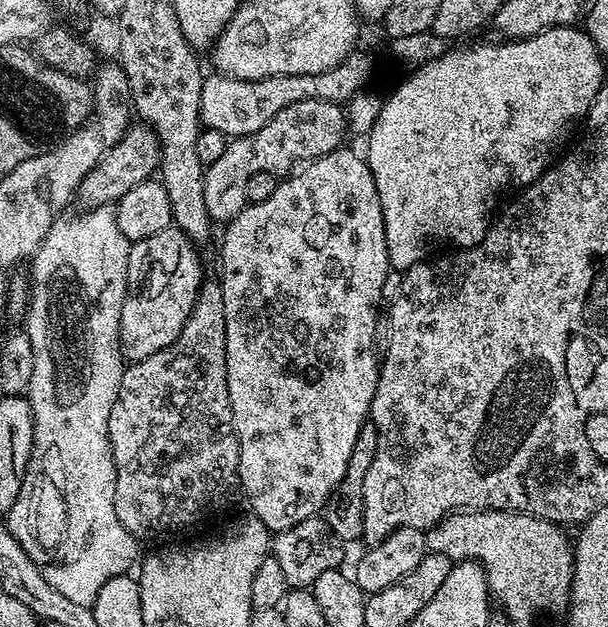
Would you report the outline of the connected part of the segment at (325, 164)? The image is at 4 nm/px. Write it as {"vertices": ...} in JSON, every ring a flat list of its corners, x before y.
{"vertices":[[341,149,313,159,295,173,281,178,266,201,245,205,233,219,228,220,223,231,218,282,222,285,222,301,226,301,226,381,240,446,239,486,242,491,244,487,244,495,252,506,249,507,251,514,258,516,268,526,269,532,279,533,323,512,325,501,342,481,346,465,350,465,350,453,354,453,354,441,358,441,362,425,369,422,374,389,378,385,381,360,378,358,378,343,376,347,376,326,382,323,380,302,384,299,390,268,382,205,367,158]]}

